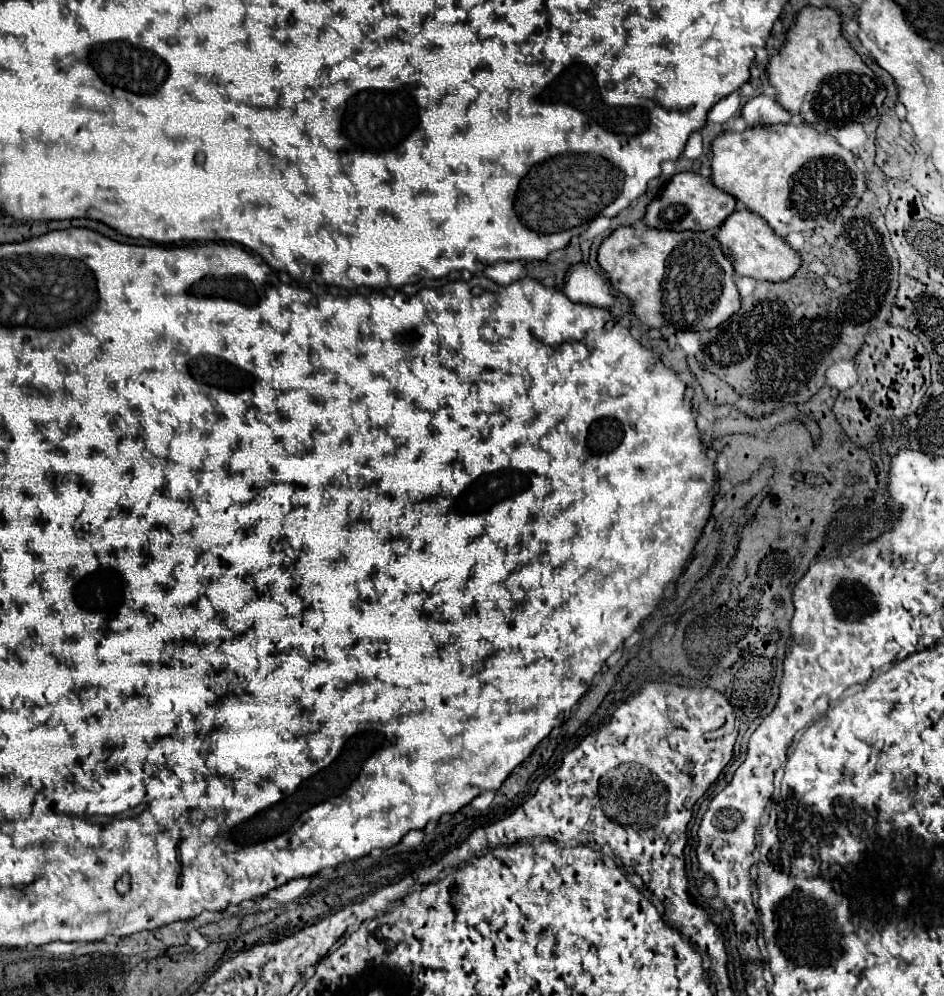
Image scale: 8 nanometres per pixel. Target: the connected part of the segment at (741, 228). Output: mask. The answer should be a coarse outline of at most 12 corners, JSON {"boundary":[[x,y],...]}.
{"boundary":[[755,212],[717,234],[739,276],[781,282],[801,256]]}

